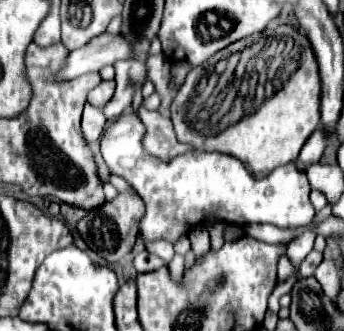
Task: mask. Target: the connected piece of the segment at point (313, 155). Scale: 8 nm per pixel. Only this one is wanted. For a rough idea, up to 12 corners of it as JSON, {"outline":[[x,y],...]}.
{"outline":[[316,129],[302,147],[298,167],[302,171],[320,161],[326,137]]}

